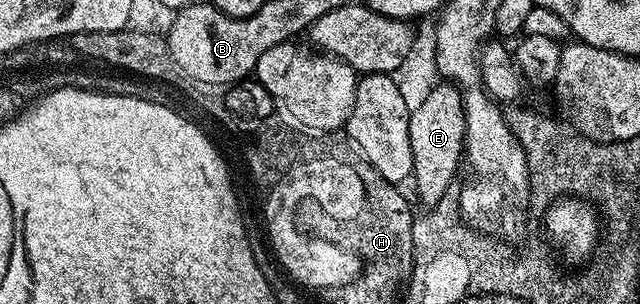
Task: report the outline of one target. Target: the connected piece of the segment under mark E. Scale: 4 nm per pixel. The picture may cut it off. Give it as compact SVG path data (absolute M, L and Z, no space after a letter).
M439 82L422 105L411 110L409 142L413 151L412 181L425 208L433 207L452 187L452 180L464 155L464 104L460 92L448 82Z

